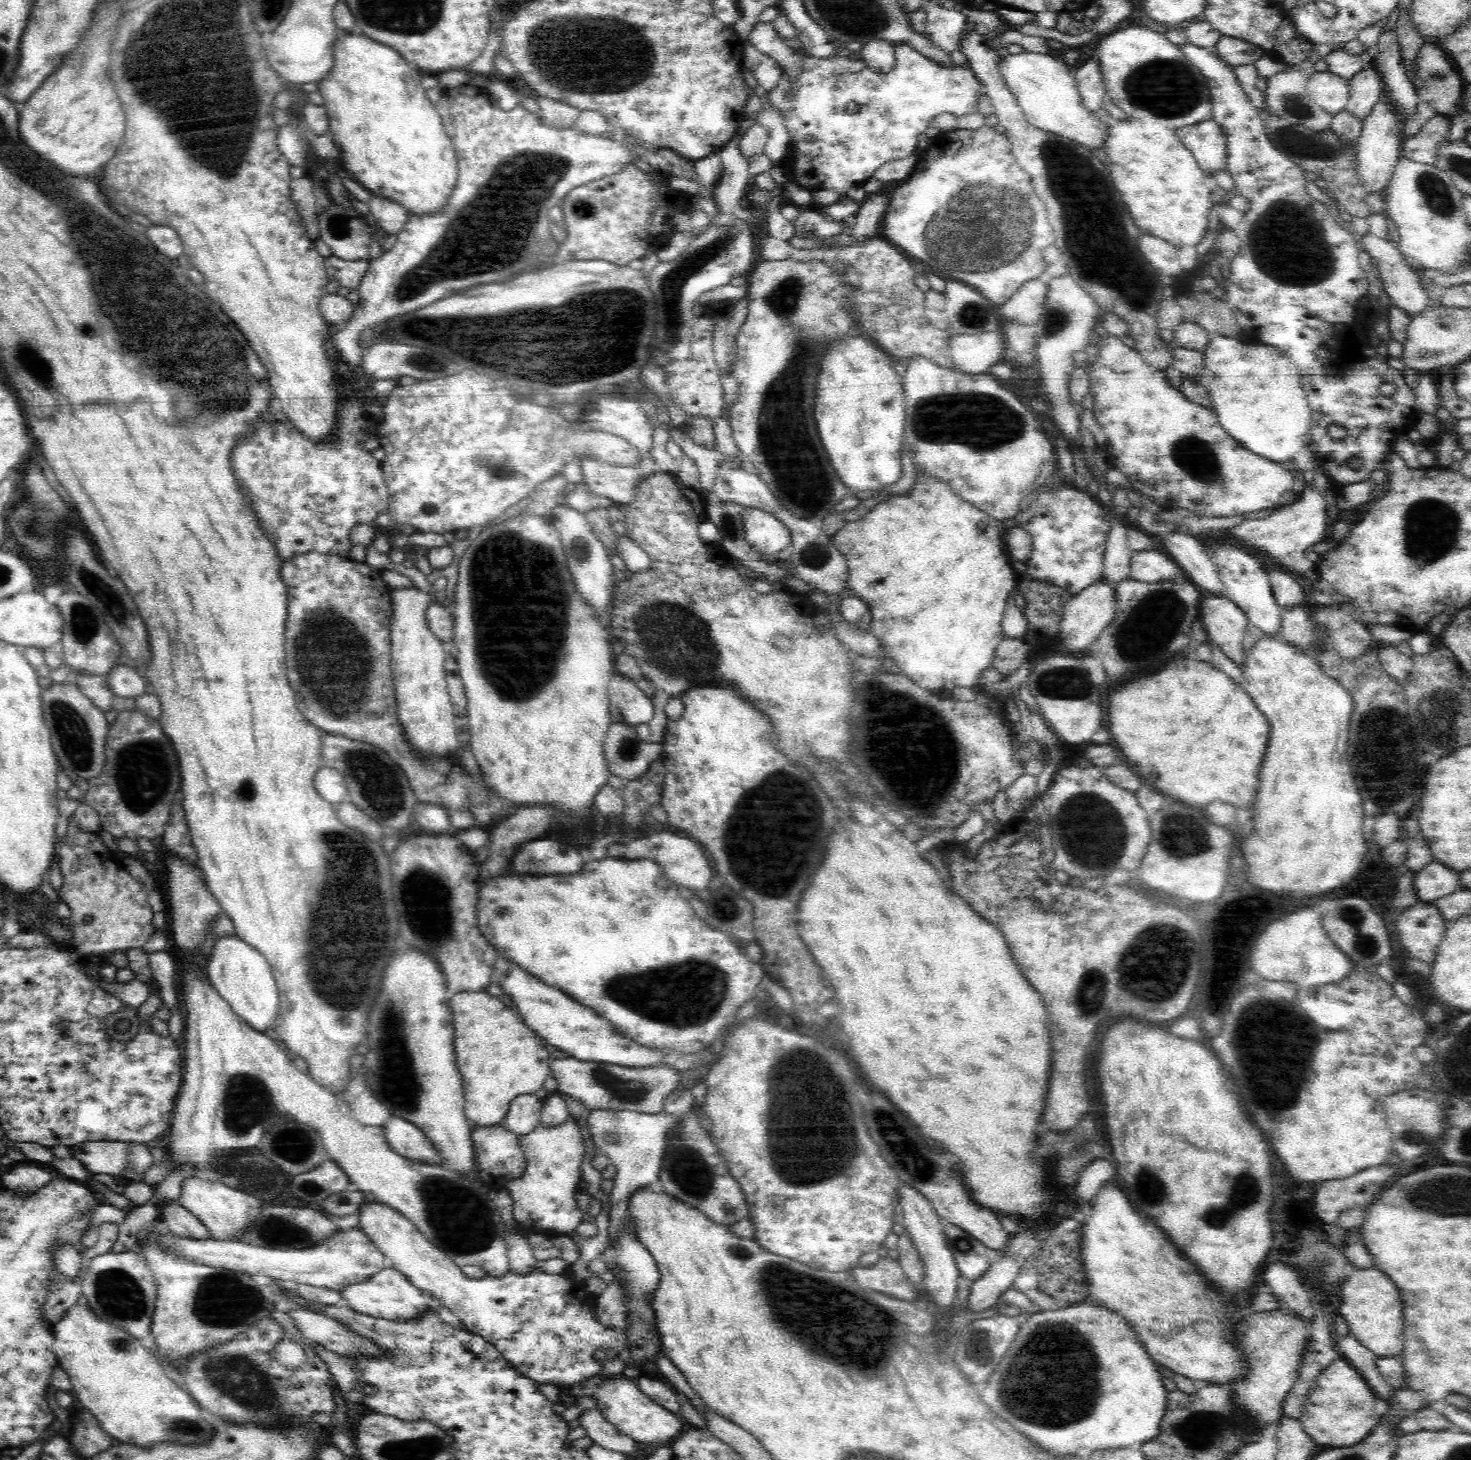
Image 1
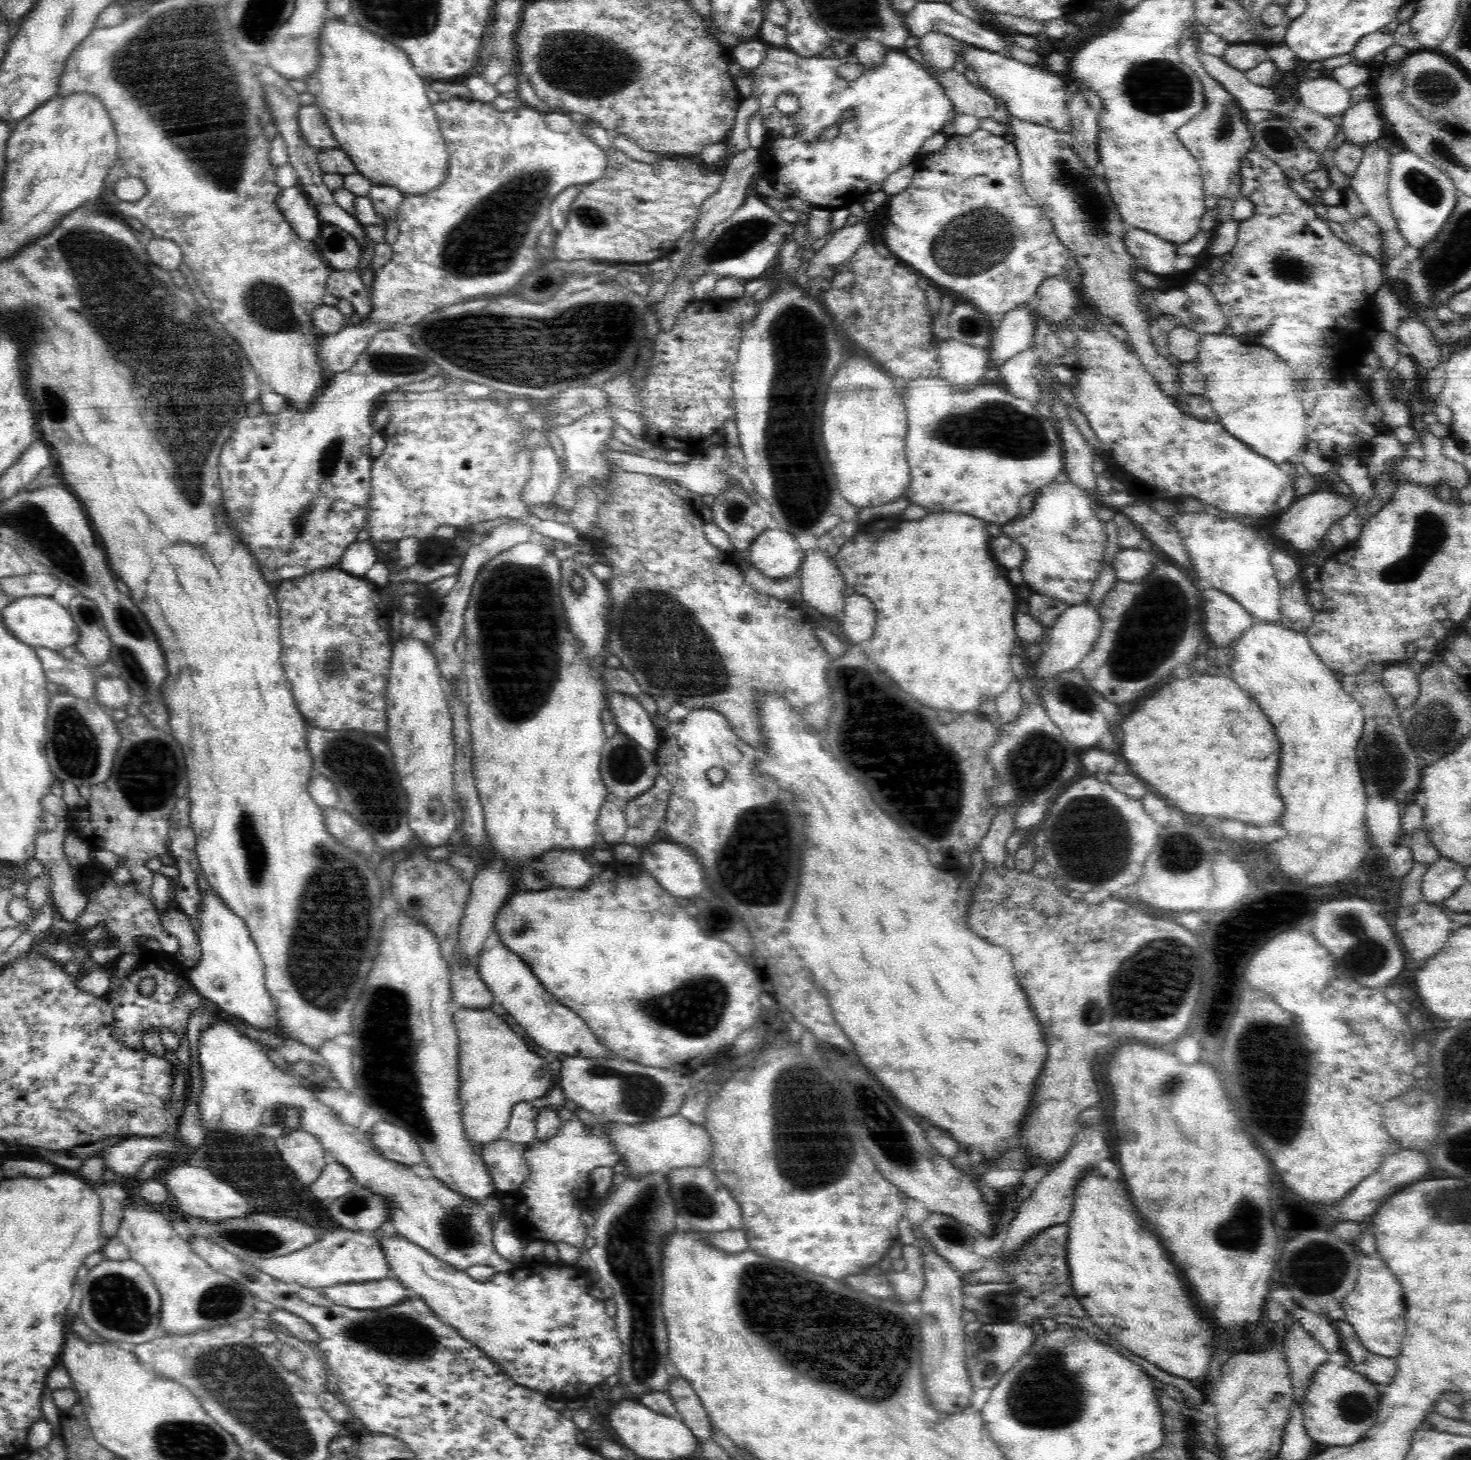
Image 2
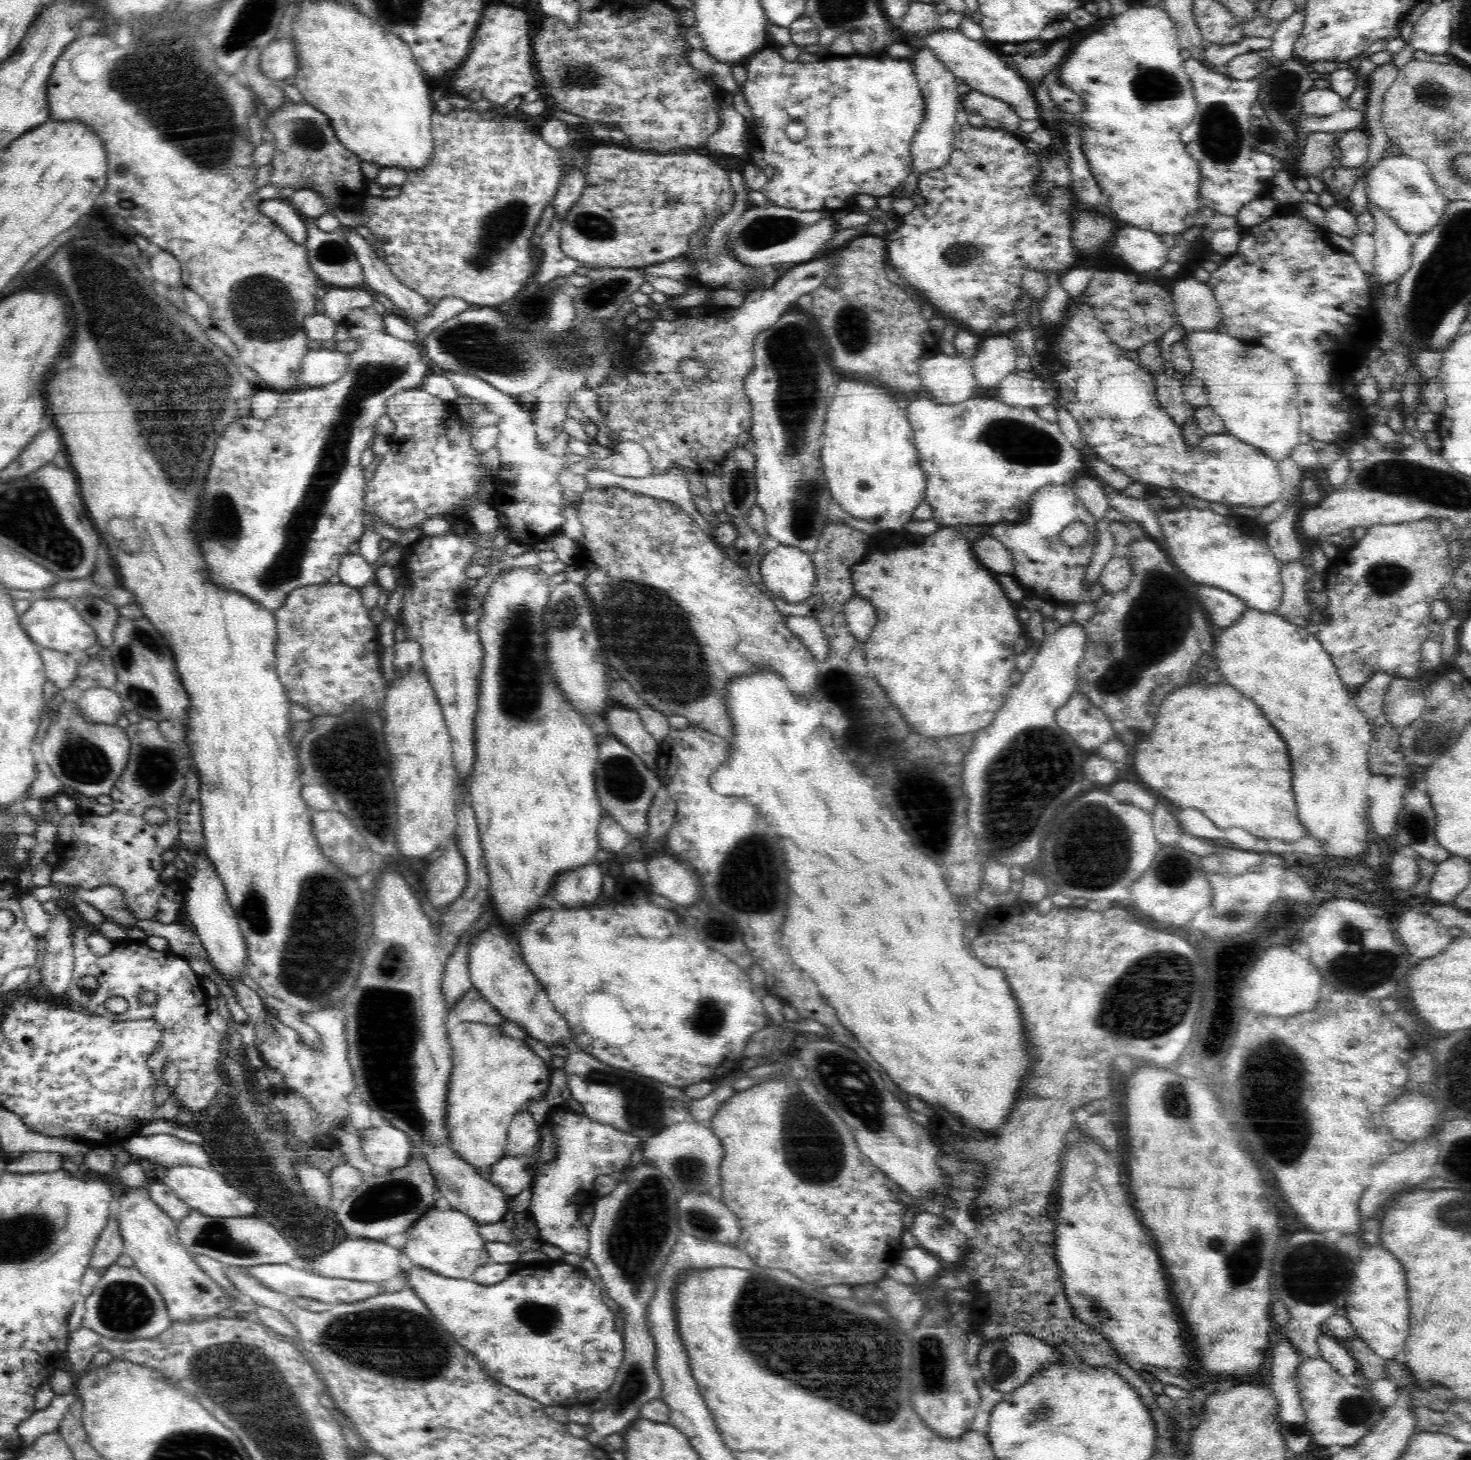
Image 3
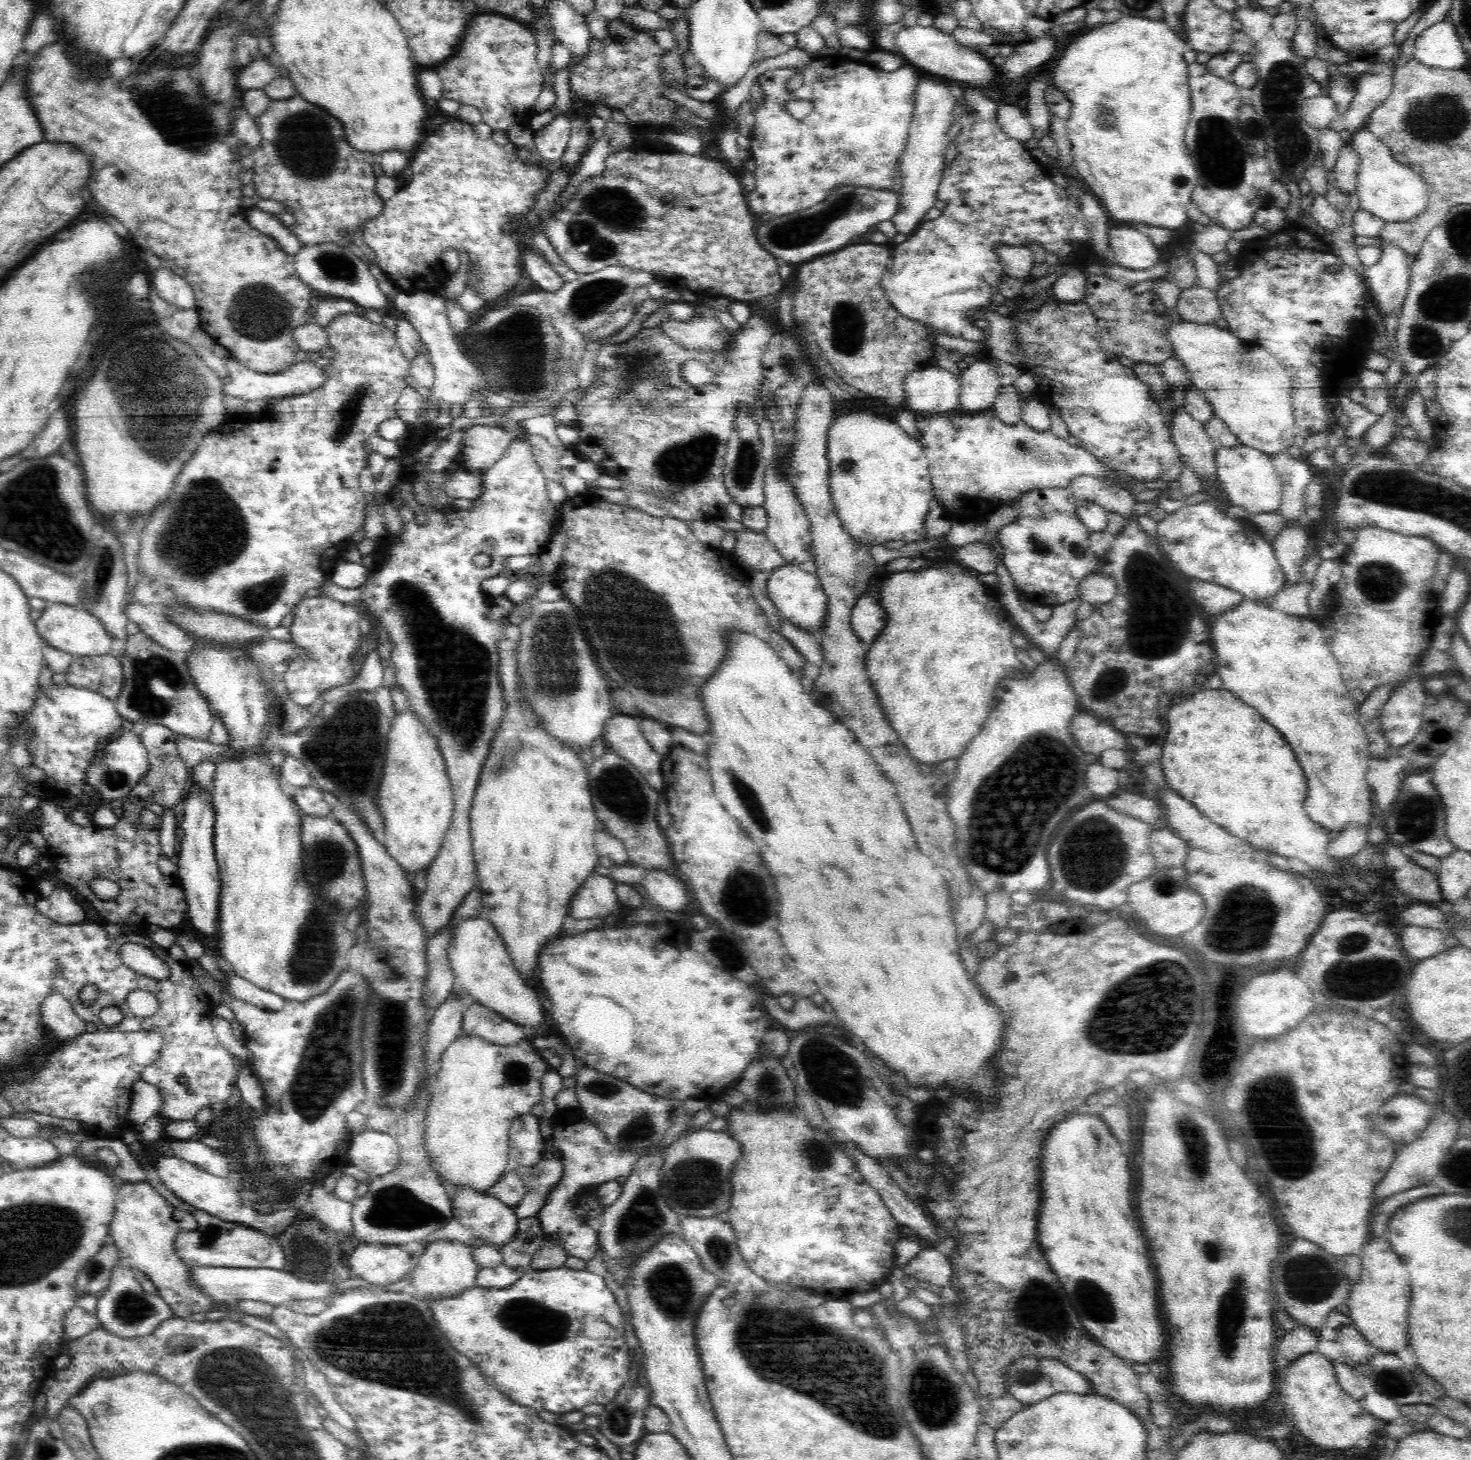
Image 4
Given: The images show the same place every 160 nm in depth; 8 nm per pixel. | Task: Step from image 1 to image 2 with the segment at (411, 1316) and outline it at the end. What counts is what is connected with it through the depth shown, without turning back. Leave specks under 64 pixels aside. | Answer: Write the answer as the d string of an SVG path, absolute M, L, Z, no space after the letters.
M392 1276L364 1284L340 1284L318 1289L318 1293L328 1296L336 1304L364 1310L392 1306L408 1299L405 1289L400 1280Z

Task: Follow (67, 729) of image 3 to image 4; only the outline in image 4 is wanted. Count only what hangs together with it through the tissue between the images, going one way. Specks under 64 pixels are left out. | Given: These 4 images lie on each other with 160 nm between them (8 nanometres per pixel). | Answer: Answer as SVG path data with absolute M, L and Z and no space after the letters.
M125 730L107 740L102 747L96 748L90 766L86 768L85 782L101 793L103 801L124 799L142 781L148 768L150 759L140 736Z

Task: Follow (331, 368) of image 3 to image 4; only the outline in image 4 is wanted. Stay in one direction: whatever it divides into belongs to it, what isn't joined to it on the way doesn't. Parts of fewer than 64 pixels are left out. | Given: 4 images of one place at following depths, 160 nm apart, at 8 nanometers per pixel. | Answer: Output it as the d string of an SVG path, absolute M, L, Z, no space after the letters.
M232 356L224 358L224 361L226 368L229 371L228 380L224 385L225 394L235 396L236 398L242 398L242 400L246 400L247 403L252 402L252 400L264 400L264 398L275 398L278 400L284 396L304 394L305 392L321 387L327 379L328 372L327 369L323 370L315 367L314 362L310 362L310 360L296 362L284 371L268 374L255 372L254 370L243 366Z

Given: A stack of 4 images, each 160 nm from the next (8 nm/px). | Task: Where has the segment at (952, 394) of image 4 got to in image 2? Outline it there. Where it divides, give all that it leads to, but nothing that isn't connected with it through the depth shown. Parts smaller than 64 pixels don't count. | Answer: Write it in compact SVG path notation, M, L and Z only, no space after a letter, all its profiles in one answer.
M954 339L942 340L938 354L938 377L946 379L957 390L969 390L986 378L989 362L988 346L970 346Z

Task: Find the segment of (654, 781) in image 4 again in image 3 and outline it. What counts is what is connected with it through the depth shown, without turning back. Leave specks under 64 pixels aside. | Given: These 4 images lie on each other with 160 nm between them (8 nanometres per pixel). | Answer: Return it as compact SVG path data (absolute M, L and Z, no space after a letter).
M612 704L612 708L605 713L609 732L614 734L614 739L622 741L632 752L635 752L642 762L652 771L656 771L657 755L661 744L646 730L637 711L626 708L620 704Z

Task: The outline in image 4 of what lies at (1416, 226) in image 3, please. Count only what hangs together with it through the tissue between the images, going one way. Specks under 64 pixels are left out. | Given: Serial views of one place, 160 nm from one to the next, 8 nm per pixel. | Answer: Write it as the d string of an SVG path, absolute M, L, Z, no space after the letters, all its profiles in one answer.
M1368 128L1356 130L1347 144L1360 157L1356 191L1360 210L1371 212L1388 222L1401 223L1415 219L1428 206L1427 184L1410 166L1398 163L1393 152Z

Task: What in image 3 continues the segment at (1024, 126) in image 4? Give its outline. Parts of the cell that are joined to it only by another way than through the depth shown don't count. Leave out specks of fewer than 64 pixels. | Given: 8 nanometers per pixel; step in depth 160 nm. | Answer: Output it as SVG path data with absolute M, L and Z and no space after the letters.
M971 90L960 103L968 114L980 114L991 124L999 125L1012 135L1025 139L1024 132L1021 131L1024 126L1020 126L1020 116L1006 102L978 90Z

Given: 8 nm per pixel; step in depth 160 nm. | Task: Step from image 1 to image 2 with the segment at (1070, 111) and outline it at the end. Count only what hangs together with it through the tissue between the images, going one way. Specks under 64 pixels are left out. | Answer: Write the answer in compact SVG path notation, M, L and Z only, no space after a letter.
M958 43L955 51L961 52L961 58L966 68L974 70L978 76L978 84L988 88L993 97L1001 98L1008 107L1008 111L1022 120L1046 125L1057 131L1069 132L1071 120L1067 113L1066 101L1067 83L1055 72L1047 70L1042 63L1030 66L1018 62L1004 53L990 52L989 50L974 47L968 43Z

